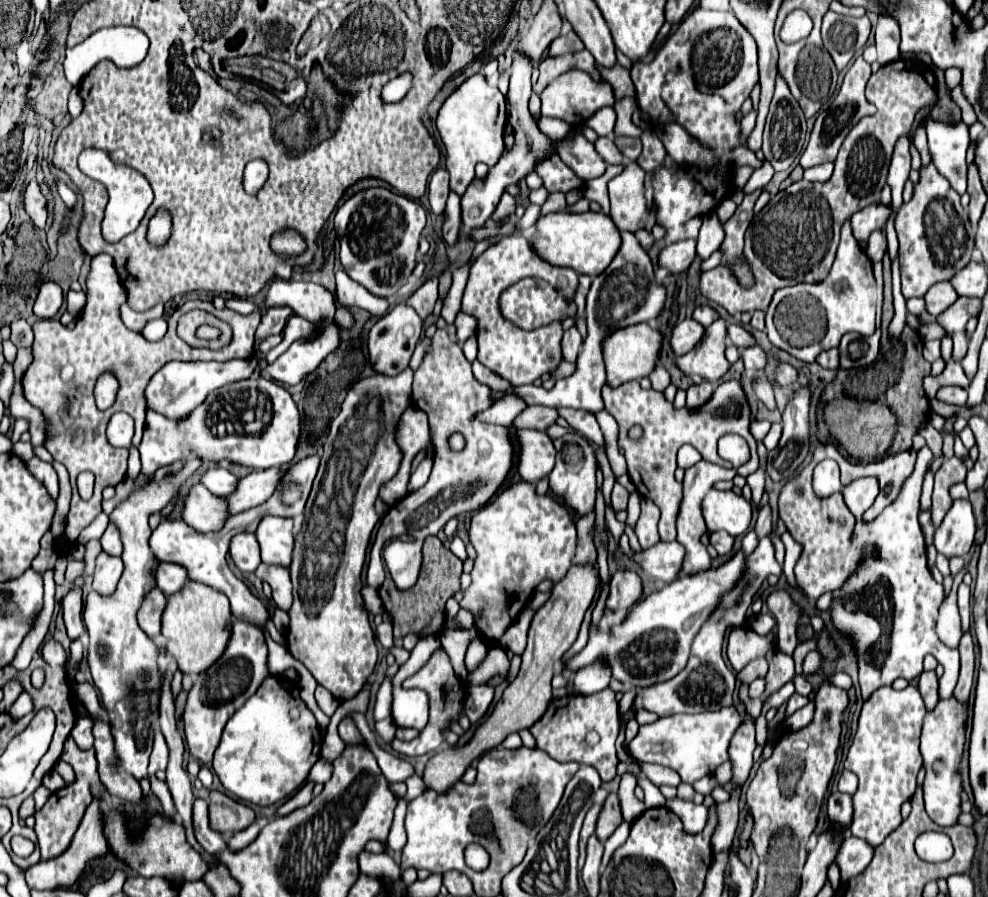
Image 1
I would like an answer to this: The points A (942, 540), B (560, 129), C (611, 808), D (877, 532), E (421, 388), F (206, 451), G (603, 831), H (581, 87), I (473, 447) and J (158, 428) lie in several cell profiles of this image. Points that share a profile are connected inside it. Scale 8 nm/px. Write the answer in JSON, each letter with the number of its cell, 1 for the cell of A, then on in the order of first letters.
{"A":1,"B":2,"C":3,"D":4,"E":5,"F":6,"G":3,"H":7,"I":5,"J":6}

